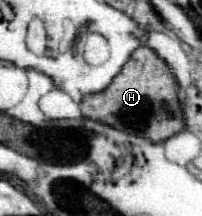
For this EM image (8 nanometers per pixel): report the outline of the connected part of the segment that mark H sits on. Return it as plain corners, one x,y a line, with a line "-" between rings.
143,45
131,55
123,71
113,79
107,89
103,89
101,93
87,95
79,107
83,117
87,119
107,123
127,133
149,137
151,141
165,141
171,135
183,131
185,127
181,103
177,99
177,89
179,85
171,75
167,63
159,59
151,47

